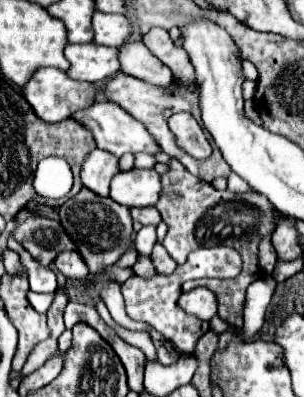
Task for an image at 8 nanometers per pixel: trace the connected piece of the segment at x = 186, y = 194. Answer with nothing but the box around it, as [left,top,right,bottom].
[156,164,280,326]

